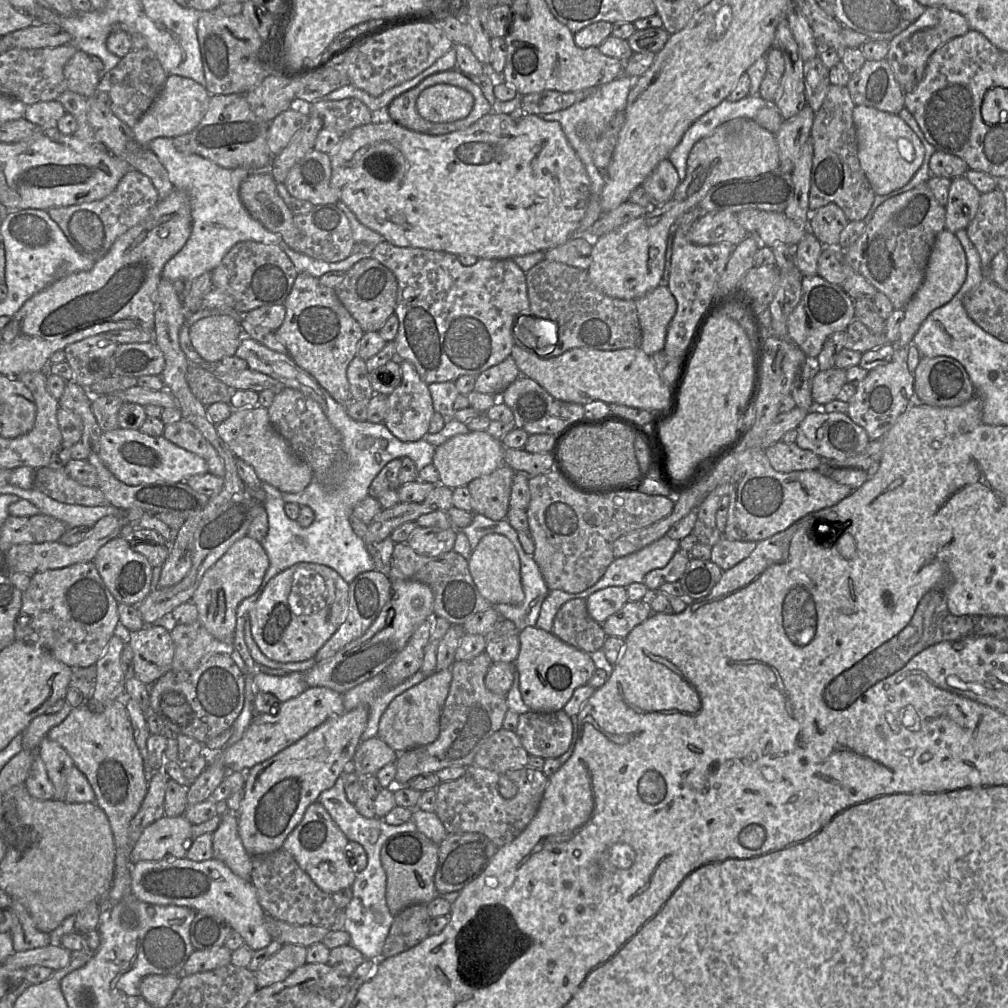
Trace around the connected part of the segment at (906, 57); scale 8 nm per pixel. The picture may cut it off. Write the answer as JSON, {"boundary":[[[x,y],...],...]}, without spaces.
{"boundary":[[[931,6],[909,27],[889,41],[887,61],[904,93],[911,91],[923,78],[931,54],[954,37],[970,30],[967,19],[946,7]]]}

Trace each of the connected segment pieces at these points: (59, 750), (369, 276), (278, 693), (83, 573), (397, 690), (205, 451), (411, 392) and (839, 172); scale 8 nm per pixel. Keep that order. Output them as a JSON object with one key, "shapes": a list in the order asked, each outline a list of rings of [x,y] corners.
{"shapes":[[[[47,736],[36,750],[43,760],[48,776],[54,785],[54,800],[65,801],[67,793],[67,772],[74,767],[68,752],[56,741]]],[[[373,257],[358,261],[345,272],[344,280],[334,289],[337,297],[364,332],[379,332],[394,314],[398,283],[395,275]]],[[[237,658],[237,664],[244,675],[252,675],[259,692],[271,693],[281,703],[298,696],[308,688],[305,673],[293,672],[285,676],[273,676],[260,672],[255,663],[254,667],[248,666],[241,658]]],[[[93,561],[77,563],[65,568],[47,570],[44,572],[34,574],[30,579],[28,588],[22,592],[21,607],[17,615],[17,618],[15,620],[15,629],[14,629],[15,641],[39,647],[47,651],[54,658],[66,664],[67,666],[71,667],[72,669],[86,668],[86,667],[95,665],[96,662],[100,659],[100,657],[105,652],[105,649],[107,647],[107,644],[110,638],[114,634],[116,634],[116,628],[118,626],[118,623],[120,622],[117,606],[118,606],[118,603],[116,602],[116,600],[114,599],[110,591],[105,586]]],[[[420,670],[401,684],[389,687],[385,682],[384,673],[381,673],[344,693],[345,711],[353,710],[359,705],[368,705],[369,707],[369,717],[362,740],[374,737],[378,732],[380,718],[395,697],[425,678],[426,676]]],[[[181,420],[165,425],[162,436],[191,453],[203,458],[208,465],[208,473],[223,478],[225,466],[215,448],[191,423]]],[[[399,360],[399,365],[402,380],[400,385],[387,397],[388,411],[384,424],[401,441],[414,442],[422,440],[428,433],[430,421],[435,410],[428,384],[420,378],[414,365],[404,360]]],[[[831,84],[822,106],[816,112],[810,133],[810,140],[813,144],[813,161],[811,168],[809,209],[815,211],[820,207],[835,203],[844,211],[848,221],[863,220],[867,216],[876,195],[858,159],[856,128],[853,122],[853,110],[855,106],[846,86]]]]}

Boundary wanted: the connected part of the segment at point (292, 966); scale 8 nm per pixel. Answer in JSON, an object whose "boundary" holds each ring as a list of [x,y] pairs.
{"boundary":[[[283,944],[281,950],[267,959],[254,973],[258,988],[285,980],[294,970],[306,963],[307,948]]]}

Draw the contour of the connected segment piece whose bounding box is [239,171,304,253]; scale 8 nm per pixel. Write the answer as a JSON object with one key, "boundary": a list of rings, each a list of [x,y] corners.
{"boundary":[[[269,171],[250,173],[240,184],[239,197],[249,214],[267,230],[280,234],[296,252],[304,251],[303,237],[294,223],[294,214],[277,191]]]}

